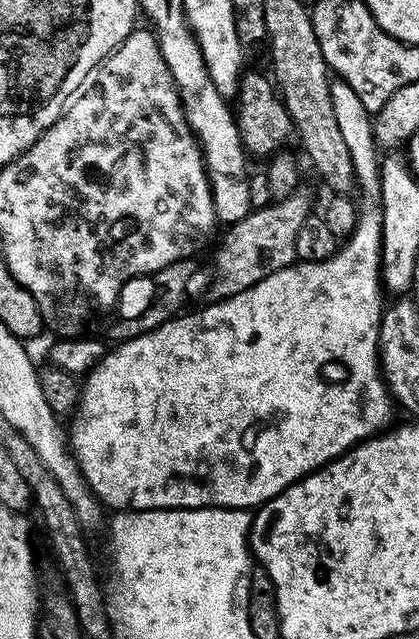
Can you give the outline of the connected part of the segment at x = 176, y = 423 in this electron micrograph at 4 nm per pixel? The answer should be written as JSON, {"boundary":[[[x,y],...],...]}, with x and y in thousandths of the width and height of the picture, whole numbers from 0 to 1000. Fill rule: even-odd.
{"boundary":[[[809,122],[792,125],[792,150],[800,183],[807,185],[809,205],[814,205],[819,211],[819,221],[826,222],[828,233],[835,235],[838,247],[842,247],[842,260],[850,268],[850,288],[854,290],[857,299],[864,297],[878,305],[869,313],[869,326],[864,319],[864,324],[857,327],[850,354],[840,360],[840,368],[828,371],[828,374],[804,387],[802,394],[773,408],[718,407],[714,410],[699,410],[673,423],[647,426],[635,435],[625,435],[613,444],[597,448],[587,454],[578,454],[568,460],[518,468],[513,473],[506,473],[516,476],[496,476],[489,482],[473,484],[470,488],[422,491],[413,495],[411,499],[396,502],[391,509],[379,509],[372,515],[358,516],[353,521],[341,521],[334,527],[310,529],[296,537],[279,537],[274,543],[267,545],[272,546],[270,551],[267,546],[251,549],[248,559],[222,573],[217,582],[198,590],[191,624],[177,640],[177,649],[167,657],[172,671],[165,668],[158,676],[162,693],[172,703],[172,715],[181,718],[181,728],[191,731],[191,739],[198,742],[203,754],[215,761],[215,767],[222,773],[239,781],[239,787],[251,797],[313,797],[317,801],[346,801],[348,798],[368,798],[370,795],[578,795],[585,798],[609,798],[618,795],[621,790],[632,789],[637,782],[652,782],[668,770],[683,768],[695,757],[706,756],[706,753],[721,750],[723,745],[754,737],[759,732],[771,732],[773,728],[785,726],[790,720],[800,720],[802,715],[816,712],[819,707],[828,707],[835,701],[847,701],[859,690],[878,689],[885,682],[914,678],[919,671],[938,662],[936,638],[940,640],[940,628],[936,615],[926,612],[926,603],[916,599],[916,592],[907,581],[905,552],[907,504],[912,499],[912,474],[907,476],[907,463],[912,465],[912,446],[907,443],[907,362],[912,360],[912,341],[907,340],[907,315],[900,308],[905,308],[907,304],[907,252],[912,244],[909,239],[897,239],[897,235],[902,236],[902,224],[888,208],[890,177],[878,175],[874,166],[864,166],[864,153],[854,153],[854,147],[845,147],[845,141],[835,141],[831,130]],[[795,567],[821,571],[826,577],[826,592],[809,598],[795,598],[768,587],[768,577]]]}

